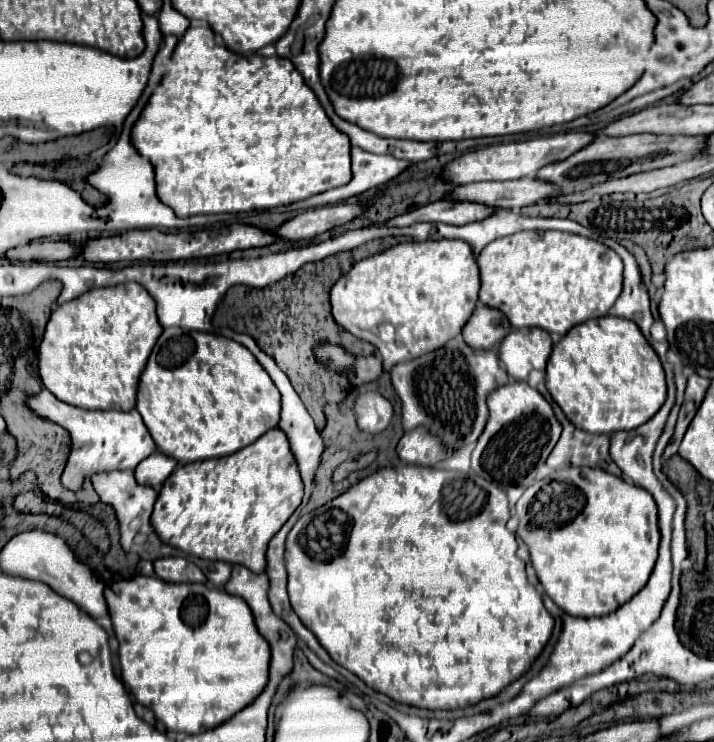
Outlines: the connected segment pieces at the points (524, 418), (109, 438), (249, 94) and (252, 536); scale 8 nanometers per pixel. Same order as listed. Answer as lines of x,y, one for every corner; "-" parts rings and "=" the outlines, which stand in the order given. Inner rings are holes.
509,382
489,394
489,420
473,450
471,468
479,474
479,466
493,478
493,482
509,492
513,488
529,488
533,482
547,476
545,460
561,436
561,424
557,422
549,402
527,382
=
47,388
39,394
31,394
27,398
27,408
43,420
49,420
61,428
65,428
71,436
71,452
67,466
63,470
63,486
77,492
83,488
83,482
91,474
113,472
113,470
135,470
141,460
157,452
157,446
137,410
131,412
99,412
99,410
83,410
73,408
61,400
57,400
=
189,28
159,84
163,88
153,90
131,128
131,144
151,162
157,196
179,218
287,206
351,180
351,144
331,126
313,90
287,58
239,56
217,44
211,28
=
275,428
263,434
251,446
245,446
235,454
179,466
175,474
167,478
167,482
159,492
155,510
151,514
151,526
155,534
169,546
183,550
183,542
185,542
187,554
205,560
223,560
229,564
241,564
247,566
249,570
263,572
267,564
265,550
269,540
281,530
281,526
297,510
301,498
303,498
303,482
299,478
297,462
289,450
287,436
283,434
283,430

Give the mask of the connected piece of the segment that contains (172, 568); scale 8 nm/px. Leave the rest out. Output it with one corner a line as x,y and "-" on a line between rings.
159,558
155,560
155,574
165,582
201,582
205,584
205,574
185,558

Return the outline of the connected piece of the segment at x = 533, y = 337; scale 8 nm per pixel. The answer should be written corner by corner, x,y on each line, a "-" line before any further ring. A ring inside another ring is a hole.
513,330
503,338
497,358
513,380
527,380
531,370
545,370
551,346
545,330

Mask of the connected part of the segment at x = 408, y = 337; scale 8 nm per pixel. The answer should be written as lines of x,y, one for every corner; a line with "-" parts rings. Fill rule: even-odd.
459,240
397,244
357,262
331,288
335,322
353,336
373,344
391,368
397,362
437,350
469,320
479,292
479,270
471,246

